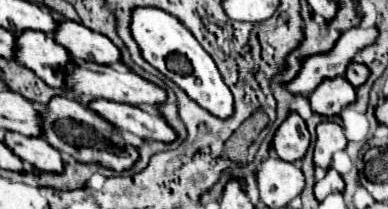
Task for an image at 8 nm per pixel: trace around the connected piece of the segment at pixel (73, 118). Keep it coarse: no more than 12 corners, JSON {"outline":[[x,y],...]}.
{"outline":[[56,96],[44,136],[84,164],[130,170],[138,150],[86,104]]}

